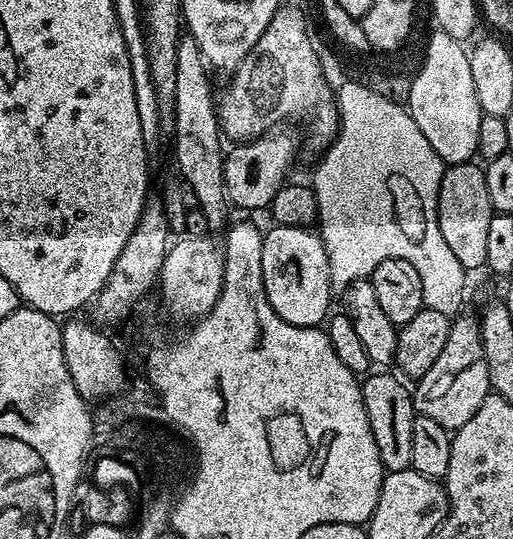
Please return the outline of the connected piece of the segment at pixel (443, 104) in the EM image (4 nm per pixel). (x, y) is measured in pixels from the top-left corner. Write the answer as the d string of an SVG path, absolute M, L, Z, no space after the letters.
M434 31L430 42L426 45L422 66L419 67L418 74L416 72L413 74L410 82L408 116L414 120L416 127L420 127L424 139L428 139L430 149L436 151L439 162L447 166L469 162L477 154L476 138L480 135L480 119L484 115L476 99L476 87L472 87L470 54L462 48L464 48L463 42L452 39L444 32Z

